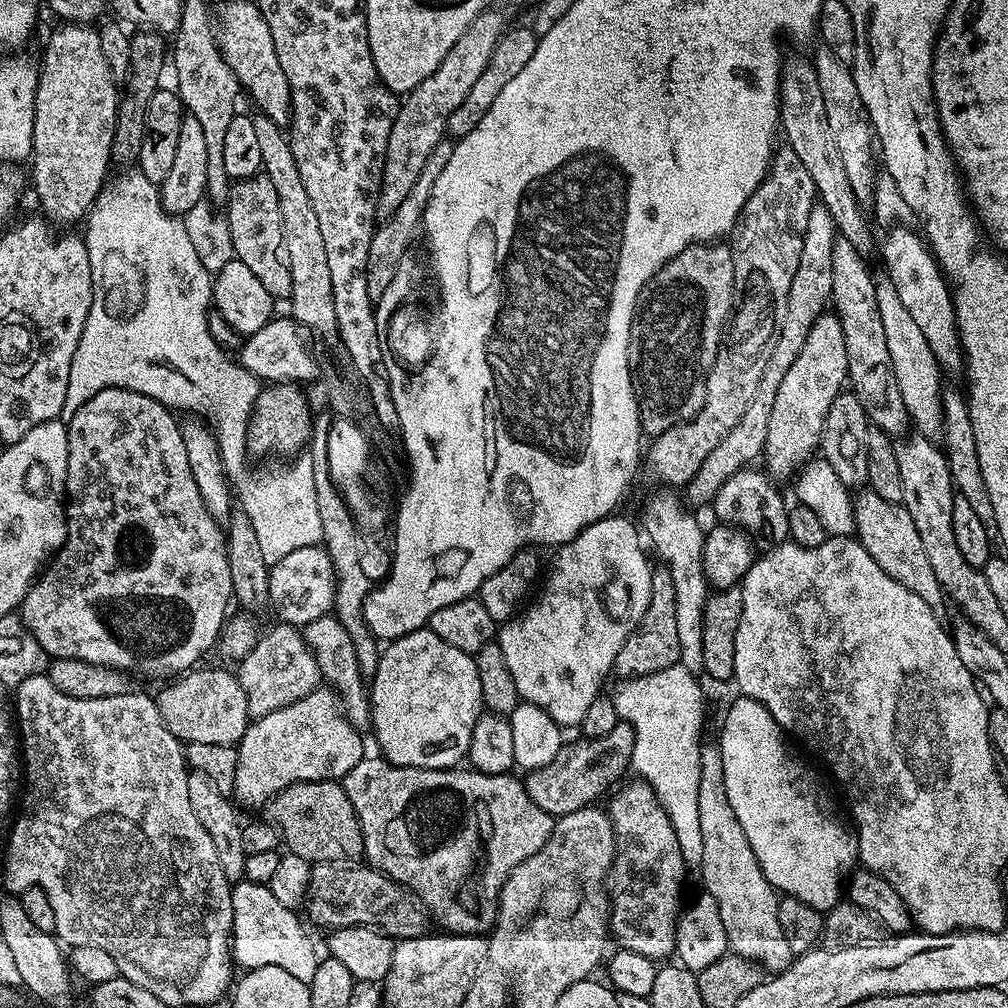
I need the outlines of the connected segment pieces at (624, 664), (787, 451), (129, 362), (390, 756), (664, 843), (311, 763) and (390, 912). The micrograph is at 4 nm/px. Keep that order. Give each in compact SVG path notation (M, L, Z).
M660 566L653 571L652 581L650 582L650 606L646 606L646 614L642 614L640 619L640 624L636 629L630 634L630 638L626 638L626 642L622 642L622 650L618 650L618 658L616 659L616 667L614 669L615 675L620 675L620 678L631 678L633 676L645 676L646 674L654 674L658 670L664 670L668 666L674 666L680 663L679 658L679 644L677 635L677 615L675 614L674 608L674 582L670 582L670 574L668 569Z
M825 314L817 318L814 326L810 326L810 330L806 334L806 342L802 342L802 350L798 350L798 358L794 358L794 362L790 365L790 370L786 370L785 376L782 377L782 383L778 386L778 394L774 394L774 410L770 410L770 426L766 426L766 442L764 443L763 463L768 463L766 472L772 480L782 482L786 479L795 477L803 466L817 455L820 447L820 435L823 434L823 423L826 422L826 416L830 411L831 403L834 402L837 395L845 387L848 379L848 363L846 362L846 337L842 334L842 322L840 317L835 314Z
M138 167L129 168L129 172L113 175L105 183L86 217L88 229L82 232L82 239L90 254L92 301L78 350L74 350L74 362L70 362L70 382L66 386L66 402L62 402L59 419L65 422L72 420L88 399L107 388L134 390L173 410L188 408L184 410L195 410L205 417L216 412L214 431L220 441L224 471L228 473L239 507L254 526L262 558L266 558L269 566L274 565L278 558L286 558L286 554L293 550L320 544L324 539L314 495L314 470L311 466L244 468L248 422L260 397L262 381L250 370L240 367L233 357L231 360L228 357L231 355L220 348L214 338L210 338L208 313L213 307L213 273L202 266L186 234L183 219L171 215L162 206L158 185L150 182Z
M427 626L419 628L417 632L406 634L402 638L391 641L388 648L379 653L376 661L376 672L370 678L370 699L372 702L372 726L371 735L376 735L376 744L379 755L390 763L398 765L400 768L454 768L457 767L467 757L470 746L470 734L474 730L474 722L482 715L484 699L482 698L482 682L478 682L478 666L471 655L460 650L450 642L444 642L438 638Z
M632 778L629 784L621 783L611 796L612 801L606 804L606 811L617 841L614 875L610 880L608 931L611 939L617 940L615 943L619 947L634 950L634 954L642 954L646 958L660 962L671 957L676 951L676 922L682 911L680 895L684 892L684 875L690 868L684 861L678 838L675 837L674 826L671 825L666 810L660 805L654 790L645 780Z
M327 686L315 688L306 694L306 698L298 698L290 706L282 706L270 714L255 717L249 723L239 744L235 745L238 758L238 766L234 770L235 799L248 808L263 809L269 800L273 800L291 784L315 780L343 781L344 776L350 774L350 770L354 770L354 766L358 766L358 762L364 759L364 739L342 711L336 693Z
M322 862L312 864L312 873L308 883L308 895L306 897L306 909L308 916L323 930L334 928L354 928L357 926L371 926L386 936L396 940L409 940L415 936L425 935L427 924L430 924L430 917L425 909L424 903L419 900L403 884L397 884L382 872L376 871L371 866L365 866L360 862L341 862L331 864Z

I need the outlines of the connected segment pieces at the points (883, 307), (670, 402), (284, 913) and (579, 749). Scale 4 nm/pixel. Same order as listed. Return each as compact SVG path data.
M887 274L875 277L874 299L878 302L878 315L882 318L882 330L886 334L886 347L890 353L890 366L894 366L894 382L898 382L898 391L902 394L902 406L906 406L911 427L927 440L935 441L942 433L944 407L942 406L942 370L926 342L921 328L914 318L902 306L894 282Z
M724 242L690 244L673 260L667 260L659 270L644 283L636 300L636 313L632 315L628 365L632 371L632 385L640 407L640 431L645 437L655 438L666 430L698 414L706 398L706 382L718 354L720 335L732 313L734 298L734 262L732 249Z
M237 881L231 894L232 932L230 953L233 963L244 970L262 966L278 966L303 984L313 982L320 958L300 926L299 913L282 905L265 884Z
M624 721L616 724L604 737L577 739L574 742L567 741L549 765L531 769L525 775L528 777L522 780L534 806L546 810L553 818L565 816L599 801L596 799L617 785L622 778L620 776L631 767L634 736L632 728Z

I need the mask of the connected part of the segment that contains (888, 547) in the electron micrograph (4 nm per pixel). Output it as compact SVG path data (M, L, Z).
M869 488L859 491L853 497L853 503L854 534L860 545L894 582L899 582L906 590L914 592L937 614L943 613L946 597L930 562L927 561L926 550L919 540L918 530L915 529L914 518L910 517L910 512L903 504L887 502Z

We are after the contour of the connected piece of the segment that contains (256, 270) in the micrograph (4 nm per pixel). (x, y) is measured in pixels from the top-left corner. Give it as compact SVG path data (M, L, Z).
M257 174L245 180L235 181L228 189L228 202L226 205L226 217L230 230L230 238L233 239L235 259L242 262L242 266L258 277L258 282L266 286L266 290L273 298L291 297L290 270L287 260L281 256L282 252L282 210L278 210L278 193L274 191L274 182L263 174Z

